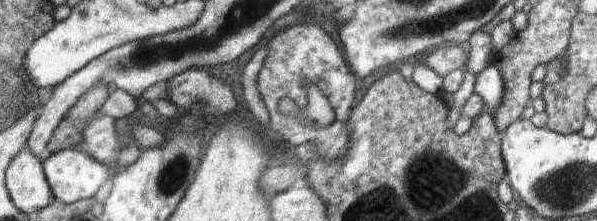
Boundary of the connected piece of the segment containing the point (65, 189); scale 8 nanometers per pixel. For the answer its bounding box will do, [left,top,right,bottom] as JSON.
[43,149,109,204]

